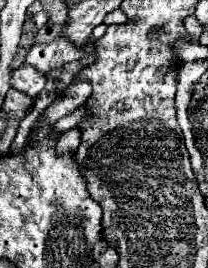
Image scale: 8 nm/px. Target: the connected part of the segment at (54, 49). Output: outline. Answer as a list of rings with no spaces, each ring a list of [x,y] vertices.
[[[58,37],[56,41],[48,43],[48,45],[34,45],[26,57],[26,65],[36,67],[42,75],[48,75],[50,71],[62,67],[64,63],[82,59],[84,55],[88,55],[92,49],[92,39],[88,41],[84,51],[78,51],[72,43],[68,43],[64,37]]]

